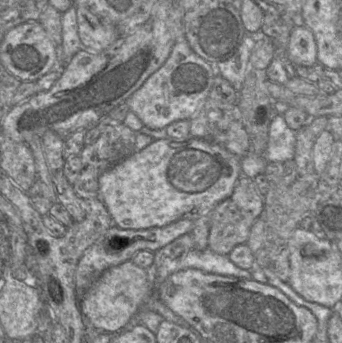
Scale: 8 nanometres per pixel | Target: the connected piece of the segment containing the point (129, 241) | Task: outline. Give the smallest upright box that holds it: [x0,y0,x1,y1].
[75,219,194,299]

